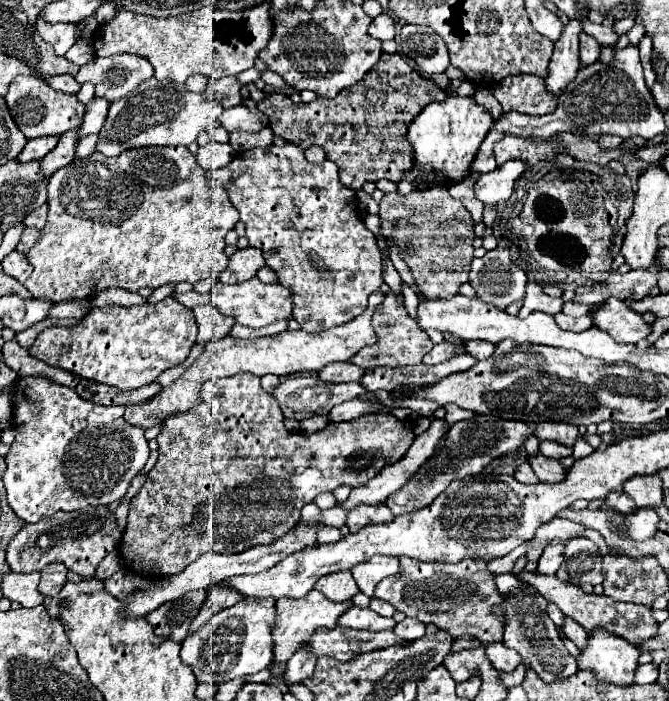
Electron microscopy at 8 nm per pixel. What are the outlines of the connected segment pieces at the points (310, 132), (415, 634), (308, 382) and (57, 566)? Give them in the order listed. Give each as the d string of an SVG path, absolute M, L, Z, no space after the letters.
M383 53L377 67L361 83L355 83L333 99L317 97L311 103L291 103L283 93L273 93L257 107L269 117L275 135L303 149L321 147L327 159L337 163L341 183L349 189L361 189L365 181L389 179L399 183L403 179L405 171L413 167L411 149L405 145L409 123L425 105L445 101L445 97L443 89L413 71L397 53Z
M407 617L407 619L403 619L401 623L395 625L393 633L397 637L405 639L405 641L415 641L415 639L421 639L425 635L425 625L421 621L417 621L417 619Z
M291 377L283 379L273 387L273 397L277 399L285 417L307 419L313 415L327 415L335 405L359 397L365 391L359 381L353 383L321 383L315 377Z
M51 563L41 571L39 591L45 597L55 597L67 583L67 567L63 563Z

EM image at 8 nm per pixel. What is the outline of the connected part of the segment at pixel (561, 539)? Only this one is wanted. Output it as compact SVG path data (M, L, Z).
M555 517L553 521L541 525L537 529L537 533L525 541L525 545L529 549L535 549L535 547L547 547L547 545L565 545L567 541L571 541L573 537L577 537L581 531L585 531L587 527L585 525L577 525L573 521L567 521L567 519L561 519L561 517Z

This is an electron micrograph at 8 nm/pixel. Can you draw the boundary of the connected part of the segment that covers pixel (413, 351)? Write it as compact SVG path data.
M389 291L381 303L381 307L377 307L377 311L371 317L371 325L373 331L377 335L377 343L363 347L351 361L363 369L371 369L371 367L407 367L407 365L417 365L421 363L421 359L431 351L433 341L429 339L429 335L425 331L421 331L417 327L417 321L413 321L405 309L405 305L399 301L401 295Z

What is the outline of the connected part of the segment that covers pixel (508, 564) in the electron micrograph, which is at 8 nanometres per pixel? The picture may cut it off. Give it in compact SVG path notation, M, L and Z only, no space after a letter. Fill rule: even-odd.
M521 545L521 547L517 547L517 549L513 549L509 555L505 555L505 557L497 557L497 559L491 559L487 565L489 565L489 571L491 573L496 574L505 574L511 571L511 567L513 567L513 563L515 563L515 559L517 557L523 557L527 551L525 551L525 547Z

